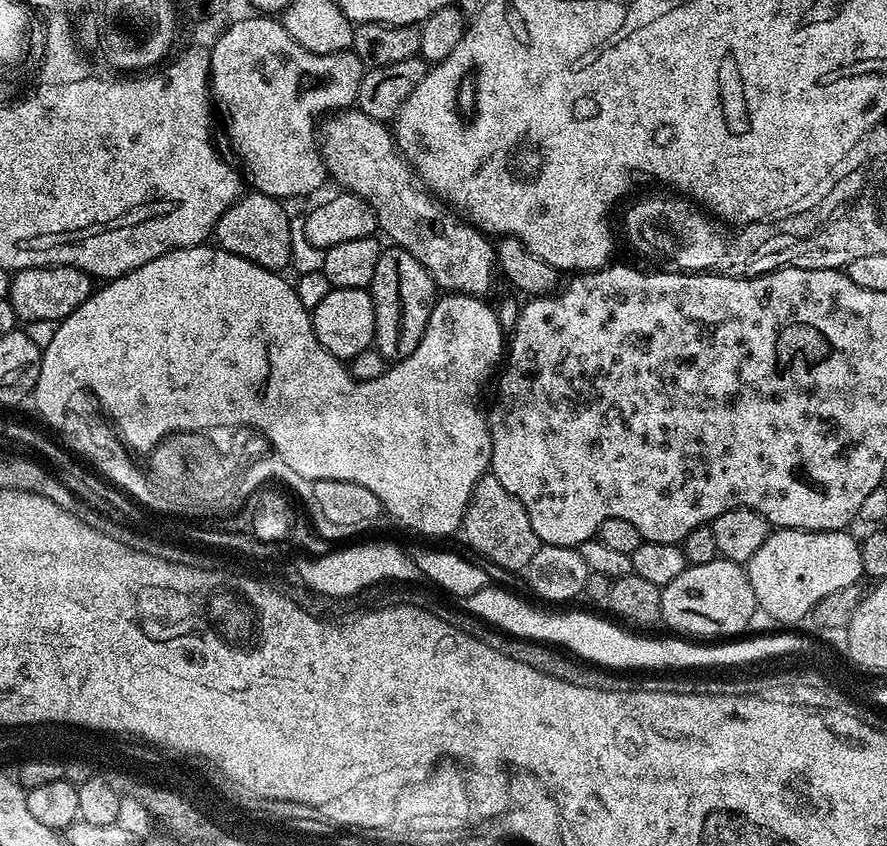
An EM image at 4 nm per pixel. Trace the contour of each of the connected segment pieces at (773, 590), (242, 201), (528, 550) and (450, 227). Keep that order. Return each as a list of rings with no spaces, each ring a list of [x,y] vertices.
[[[777,528],[769,531],[766,542],[758,546],[758,554],[750,558],[746,571],[750,578],[750,586],[754,586],[754,598],[759,611],[764,612],[780,626],[796,626],[799,620],[816,612],[816,604],[826,598],[826,594],[834,594],[834,590],[842,590],[842,586],[860,584],[864,576],[860,544],[851,536],[851,531],[839,532],[803,532],[797,528]]]
[[[252,190],[241,195],[218,218],[214,229],[214,240],[230,254],[238,254],[263,268],[284,270],[292,263],[292,220],[281,201],[261,192]]]
[[[485,474],[480,479],[468,503],[464,515],[462,536],[468,539],[468,544],[480,556],[485,556],[492,564],[505,568],[508,572],[523,573],[528,567],[530,558],[538,554],[541,542],[538,534],[534,534],[534,526],[530,526],[530,514],[526,514],[526,506],[498,482],[498,478]]]
[[[356,106],[345,108],[319,121],[318,143],[320,157],[324,160],[324,169],[329,177],[333,181],[336,179],[341,189],[358,194],[358,198],[362,198],[371,206],[376,215],[379,231],[384,231],[392,239],[389,241],[395,247],[412,254],[430,272],[431,278],[440,290],[448,294],[461,292],[467,296],[481,298],[489,295],[487,292],[491,290],[492,283],[498,280],[493,241],[481,229],[473,226],[467,219],[461,218],[455,211],[449,210],[437,197],[417,183],[418,177],[413,172],[412,165],[397,148],[393,129],[385,121],[370,118],[370,114],[360,111]]]

